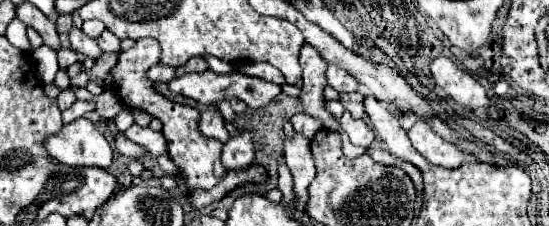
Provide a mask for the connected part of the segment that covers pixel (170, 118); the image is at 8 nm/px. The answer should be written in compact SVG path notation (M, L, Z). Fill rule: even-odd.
M137 39L131 49L123 51L119 55L117 65L111 69L111 75L115 77L117 95L119 95L123 105L127 105L129 109L141 109L141 111L157 117L163 123L163 135L167 139L167 153L173 159L185 187L189 189L189 199L193 199L191 207L203 209L215 201L221 201L227 193L231 193L233 189L237 189L241 185L257 183L257 181L265 183L267 181L267 167L263 167L263 165L257 167L253 163L253 165L249 165L249 169L237 169L237 173L229 173L229 169L225 169L221 163L223 143L215 141L215 139L205 139L197 129L199 111L189 107L189 105L173 103L153 89L153 83L145 77L145 73L149 67L159 63L159 55L161 55L161 47L157 41ZM199 191L205 191L205 193L199 193Z

